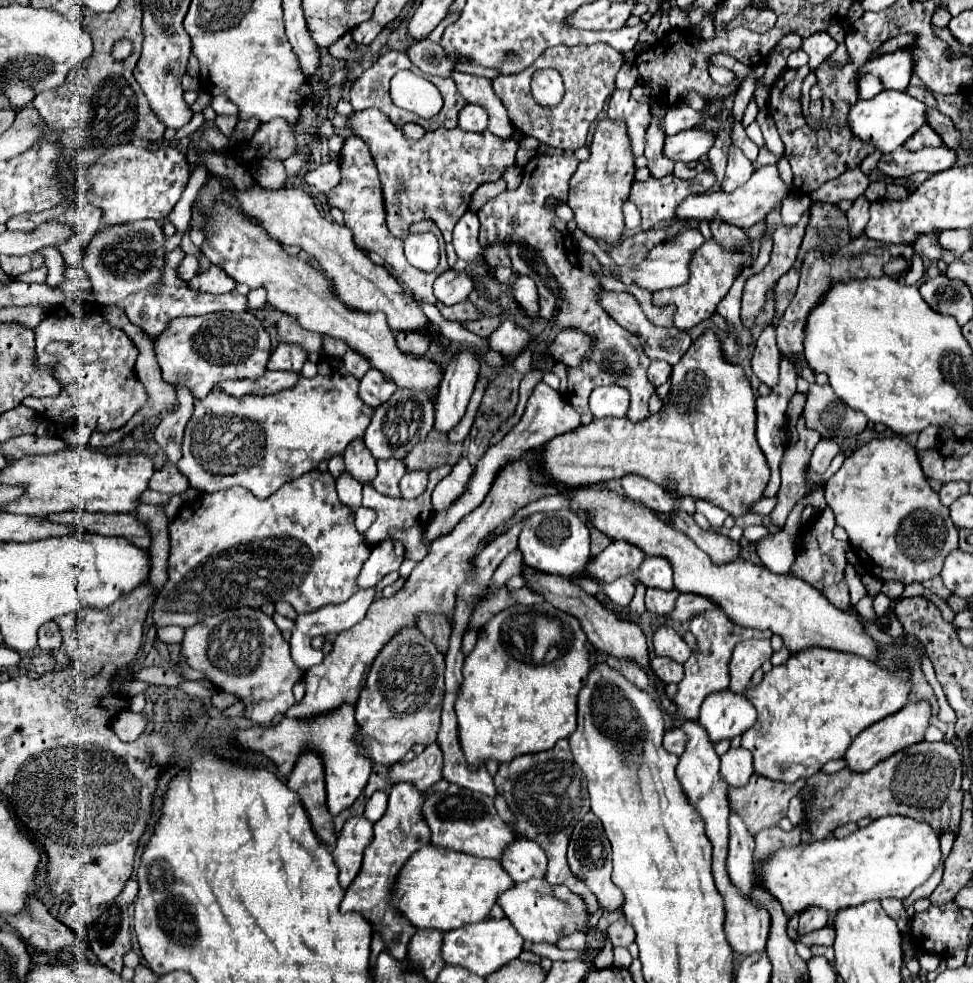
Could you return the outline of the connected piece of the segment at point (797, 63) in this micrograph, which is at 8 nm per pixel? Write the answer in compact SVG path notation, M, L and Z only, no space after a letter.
M793 50L787 58L787 68L801 68L803 64L807 64L809 56L803 50Z

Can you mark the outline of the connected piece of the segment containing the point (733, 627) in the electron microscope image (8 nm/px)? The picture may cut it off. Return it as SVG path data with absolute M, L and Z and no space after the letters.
M719 608L717 610L705 610L701 614L697 614L691 622L689 622L689 632L695 636L697 640L697 650L691 654L691 658L683 664L685 668L685 678L679 682L679 690L673 698L675 706L677 706L677 720L673 720L673 728L679 728L683 722L687 720L697 720L697 714L699 714L699 708L701 708L701 702L713 694L713 692L721 692L721 690L727 690L729 686L729 658L731 658L731 652L735 648L737 642L745 640L745 638L769 638L769 632L753 632L747 630L747 628L741 628L737 624L733 624L725 612L721 612Z

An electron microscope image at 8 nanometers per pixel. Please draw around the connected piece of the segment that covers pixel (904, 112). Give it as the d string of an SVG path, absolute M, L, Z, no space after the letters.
M885 90L883 94L877 94L871 100L859 100L851 108L849 128L851 128L851 134L855 134L855 138L859 138L865 144L873 144L875 150L887 154L903 146L903 142L925 124L925 110L927 106L915 100L913 96L909 96L907 92Z

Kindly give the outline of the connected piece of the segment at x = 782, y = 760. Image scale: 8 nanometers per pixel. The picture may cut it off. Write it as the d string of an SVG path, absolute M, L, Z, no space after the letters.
M825 648L801 650L793 654L785 664L773 666L769 672L765 672L763 680L757 686L749 686L745 690L747 700L755 706L759 716L753 730L741 736L741 746L751 750L755 774L775 782L793 784L799 778L809 778L815 772L819 772L825 762L843 758L853 738L867 726L891 716L893 712L899 712L907 704L907 694L909 694L907 670L887 672L861 656Z

